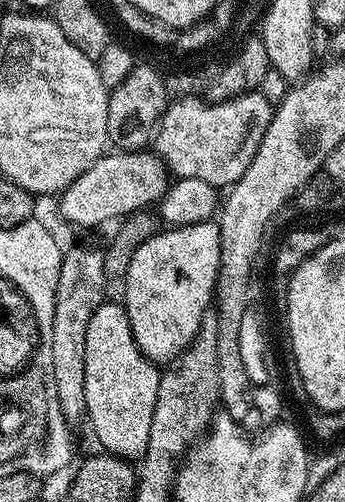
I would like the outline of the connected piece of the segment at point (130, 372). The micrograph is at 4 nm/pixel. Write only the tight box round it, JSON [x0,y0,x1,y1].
[85,300,160,460]

